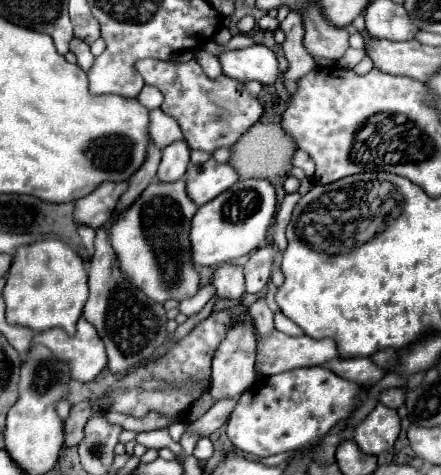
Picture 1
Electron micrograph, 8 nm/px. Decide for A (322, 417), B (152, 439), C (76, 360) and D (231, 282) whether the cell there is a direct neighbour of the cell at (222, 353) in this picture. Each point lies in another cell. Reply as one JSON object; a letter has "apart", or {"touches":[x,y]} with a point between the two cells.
{"A":{"touches":[247,388]},"B":"apart","C":"apart","D":"apart"}

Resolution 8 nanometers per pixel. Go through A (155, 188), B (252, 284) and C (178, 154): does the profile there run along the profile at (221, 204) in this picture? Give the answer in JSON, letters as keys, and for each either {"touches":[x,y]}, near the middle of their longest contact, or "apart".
{"A":{"touches":[190,240]},"B":{"touches":[253,250]},"C":"apart"}

